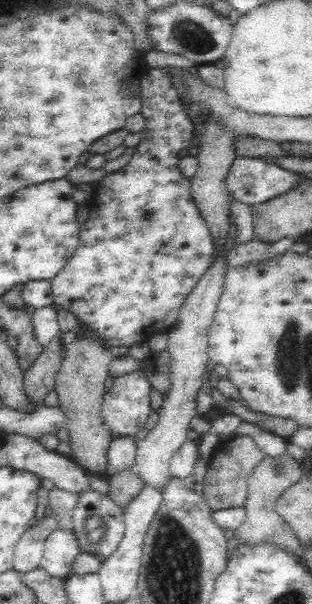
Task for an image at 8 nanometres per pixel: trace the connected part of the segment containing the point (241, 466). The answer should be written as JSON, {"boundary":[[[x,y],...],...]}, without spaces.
{"boundary":[[[241,434],[217,445],[203,484],[205,503],[213,510],[242,508],[248,498],[248,478],[265,456],[252,436]]]}

